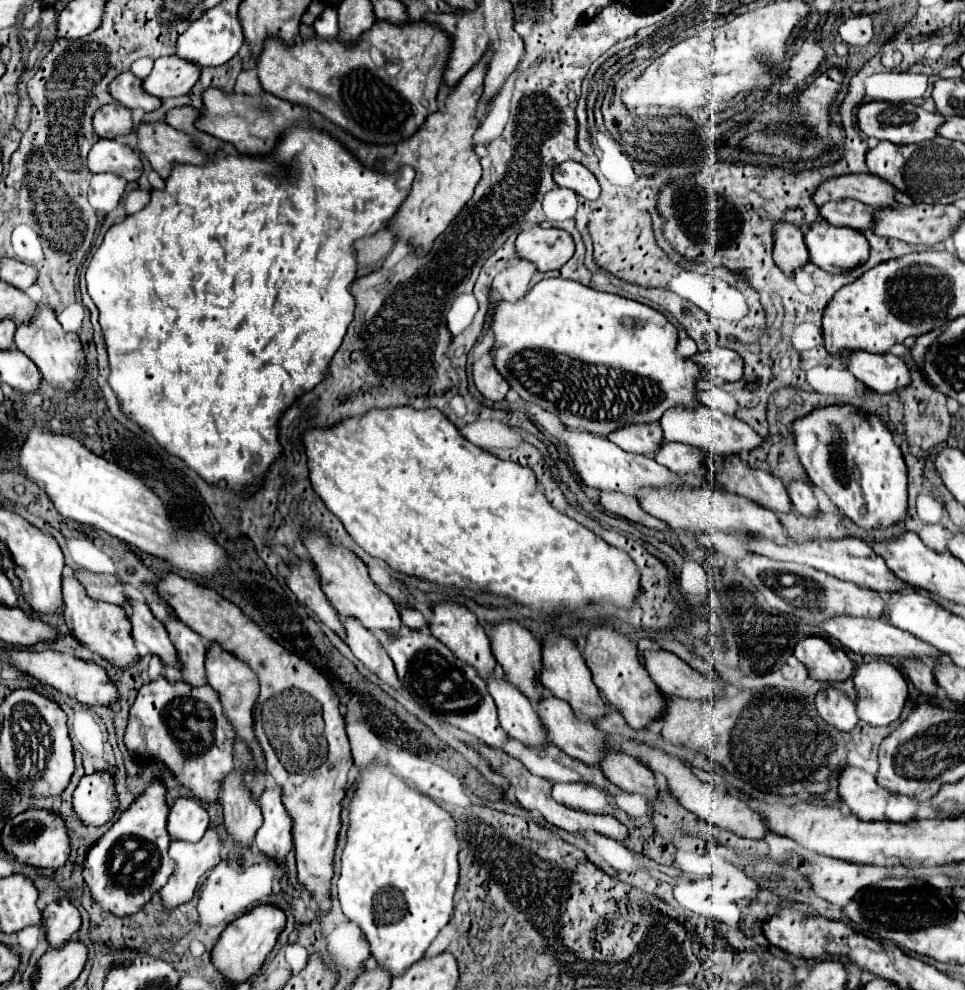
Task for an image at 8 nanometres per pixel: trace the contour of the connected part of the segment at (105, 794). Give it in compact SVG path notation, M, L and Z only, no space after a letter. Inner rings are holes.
M98 771L84 775L74 791L74 811L86 825L108 823L118 809L114 775Z

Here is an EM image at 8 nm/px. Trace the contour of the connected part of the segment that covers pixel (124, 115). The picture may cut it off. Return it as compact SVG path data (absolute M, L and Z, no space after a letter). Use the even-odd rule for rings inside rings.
M120 103L104 105L102 109L98 109L94 113L92 125L94 125L94 133L102 139L114 139L118 135L128 135L134 129L130 109L122 107Z

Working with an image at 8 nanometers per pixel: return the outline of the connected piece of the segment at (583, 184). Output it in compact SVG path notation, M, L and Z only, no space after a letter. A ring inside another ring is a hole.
M566 161L554 169L554 181L558 187L568 187L584 199L598 199L598 179L580 163Z

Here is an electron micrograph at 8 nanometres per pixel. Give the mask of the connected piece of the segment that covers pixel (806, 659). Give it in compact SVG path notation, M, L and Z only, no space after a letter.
M804 637L796 643L794 655L818 681L844 681L852 675L854 665L844 649L828 643L822 637Z

